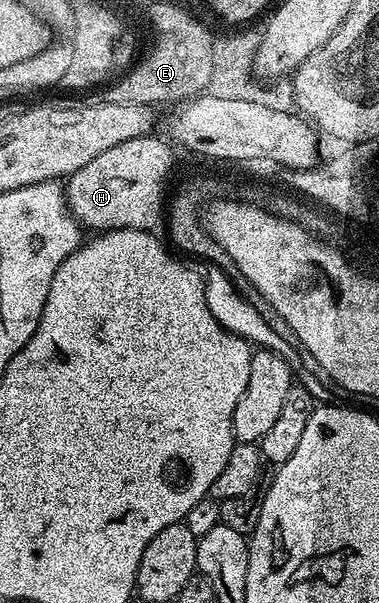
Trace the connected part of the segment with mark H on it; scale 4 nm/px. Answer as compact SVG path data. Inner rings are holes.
M150 133L121 141L113 145L113 149L97 153L89 165L66 176L65 202L80 228L92 227L92 232L102 233L117 229L151 231L158 223L160 226L165 215L167 178L171 175L175 155L171 152L172 144L156 135Z

